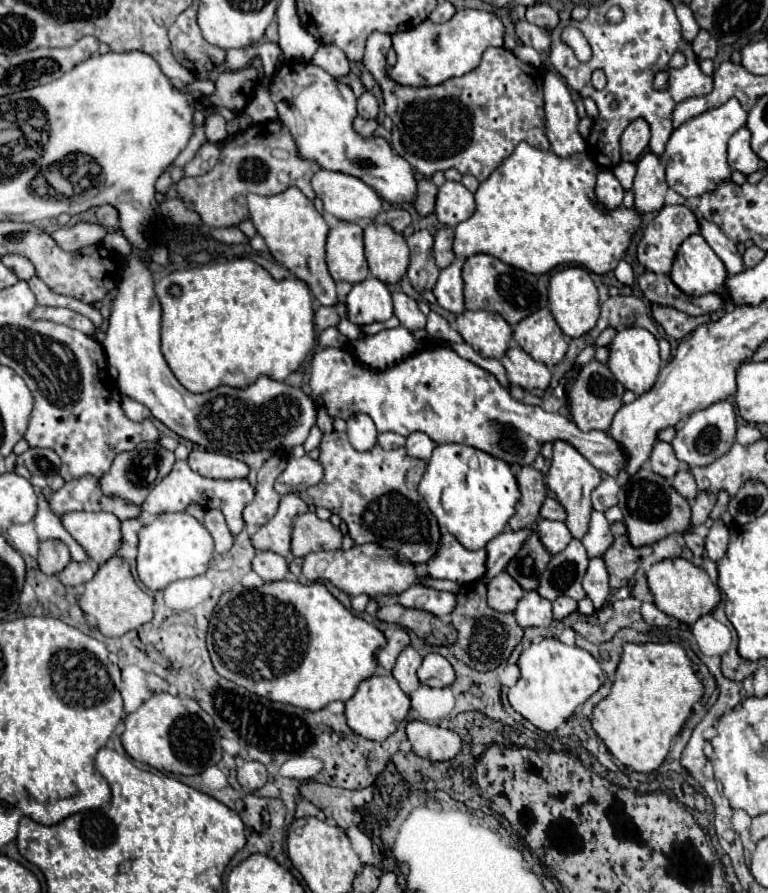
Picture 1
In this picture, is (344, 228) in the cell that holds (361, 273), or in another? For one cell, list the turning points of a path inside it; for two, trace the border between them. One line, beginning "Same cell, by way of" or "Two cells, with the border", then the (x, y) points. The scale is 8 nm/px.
Same cell, by way of (355, 275), (357, 263)

